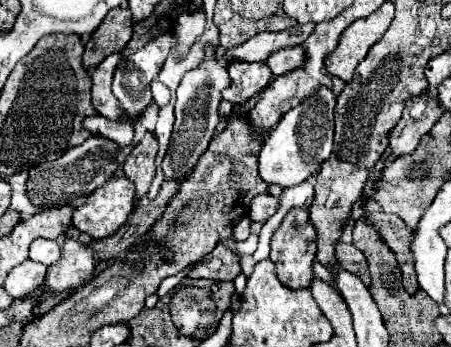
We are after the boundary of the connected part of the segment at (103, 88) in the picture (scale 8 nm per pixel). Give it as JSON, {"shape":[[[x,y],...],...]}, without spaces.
{"shape":[[[121,53],[109,55],[109,57],[97,67],[97,71],[93,73],[93,89],[91,89],[93,107],[95,107],[103,117],[113,119],[113,121],[125,121],[125,119],[127,119],[127,113],[119,107],[119,101],[117,101],[115,95],[111,93],[111,79],[113,79],[115,67],[119,65],[121,57],[123,57]]]}

